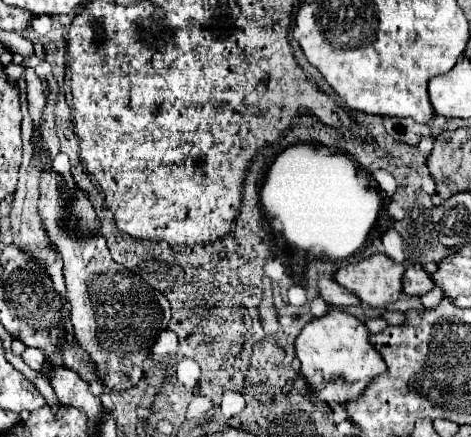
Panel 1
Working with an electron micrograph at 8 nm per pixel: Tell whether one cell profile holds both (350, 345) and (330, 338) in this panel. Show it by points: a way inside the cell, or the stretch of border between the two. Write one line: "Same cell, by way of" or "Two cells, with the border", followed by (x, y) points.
Same cell, by way of (341, 336)

